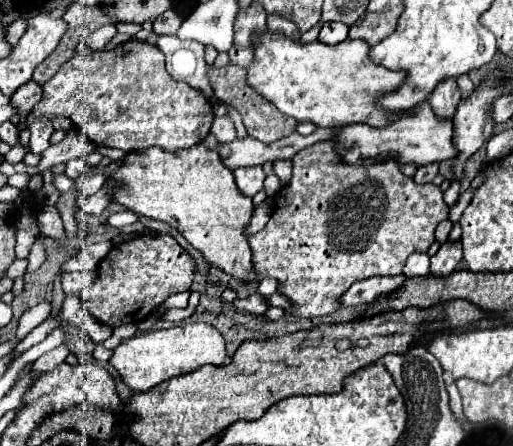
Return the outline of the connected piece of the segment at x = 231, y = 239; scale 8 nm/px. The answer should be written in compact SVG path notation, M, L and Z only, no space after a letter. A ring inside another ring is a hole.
M203 143L189 149L169 153L161 147L133 151L125 157L125 165L111 175L125 187L117 191L115 201L137 215L163 221L203 253L209 265L243 281L259 281L253 271L253 253L245 229L253 217L253 201L241 195L233 171L221 163L219 153L209 151Z

